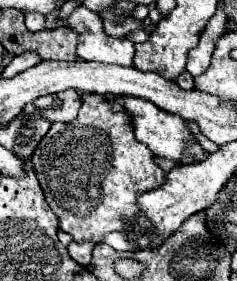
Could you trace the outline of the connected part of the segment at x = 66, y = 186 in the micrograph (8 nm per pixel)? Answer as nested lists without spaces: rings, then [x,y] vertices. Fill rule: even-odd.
[[[98,94],[84,96],[74,122],[56,122],[50,126],[48,134],[40,140],[32,154],[32,164],[36,168],[34,172],[40,180],[46,202],[60,220],[60,230],[68,232],[74,242],[90,240],[94,244],[102,244],[106,234],[124,230],[126,224],[130,224],[132,230],[146,234],[148,222],[140,222],[140,218],[136,218],[136,198],[148,190],[156,190],[156,186],[164,186],[166,178],[166,172],[154,162],[154,154],[136,140],[132,116],[128,116],[128,110],[112,110],[112,104]]]

